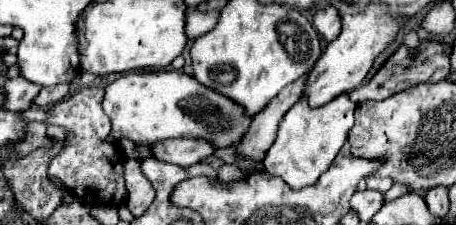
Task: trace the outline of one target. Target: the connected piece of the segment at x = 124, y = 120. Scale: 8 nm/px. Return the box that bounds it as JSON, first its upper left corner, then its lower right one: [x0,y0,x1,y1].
[102,70,250,148]

